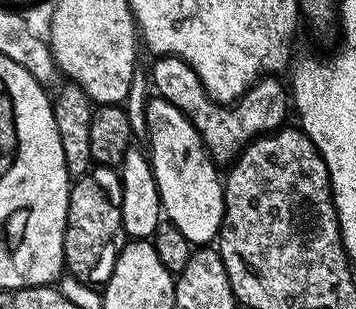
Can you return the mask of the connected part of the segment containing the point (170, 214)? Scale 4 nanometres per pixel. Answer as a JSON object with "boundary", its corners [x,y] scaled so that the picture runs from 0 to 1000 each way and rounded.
{"boundary":[[[447,317],[419,320],[410,343],[410,450],[427,476],[430,508],[452,505],[461,515],[461,544],[430,540],[427,570],[444,602],[449,631],[449,670],[458,696],[511,757],[522,757],[528,780],[545,796],[584,796],[615,767],[618,731],[629,722],[629,599],[624,592],[624,557],[615,557],[610,521],[584,502],[584,476],[573,466],[573,450],[556,434],[556,421],[534,395],[500,343],[489,343],[475,324]]]}

